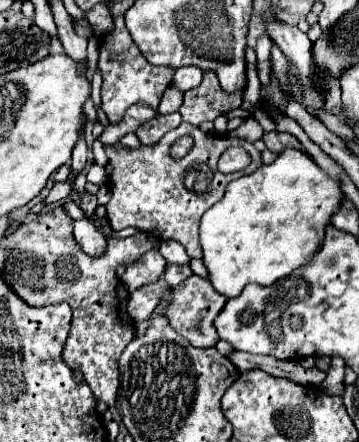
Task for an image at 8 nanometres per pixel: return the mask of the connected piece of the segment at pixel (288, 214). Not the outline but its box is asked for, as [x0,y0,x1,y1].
[200,149,342,299]

